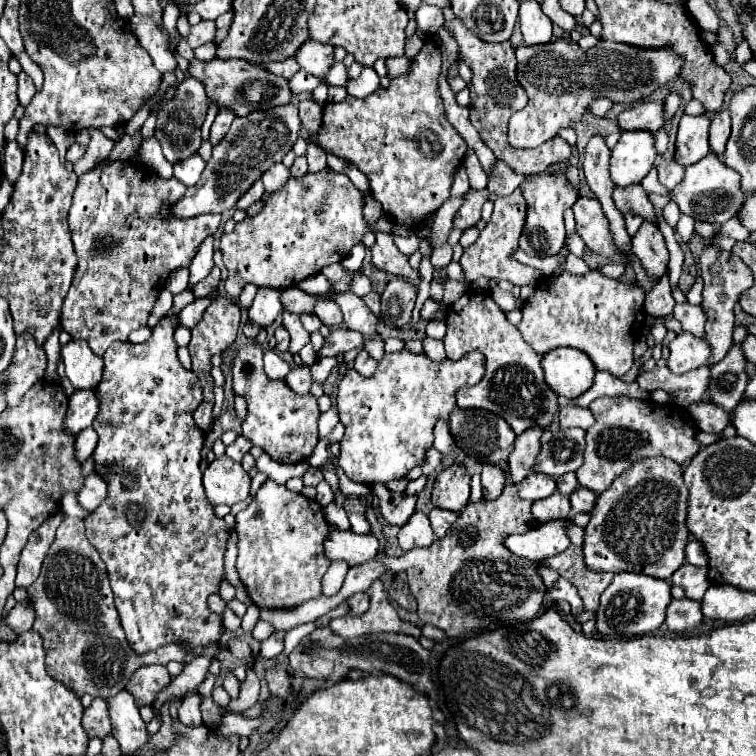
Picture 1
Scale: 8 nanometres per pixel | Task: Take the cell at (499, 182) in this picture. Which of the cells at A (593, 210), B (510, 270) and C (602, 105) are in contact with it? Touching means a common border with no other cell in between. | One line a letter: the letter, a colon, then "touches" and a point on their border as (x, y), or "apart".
A: apart
B: touches (509, 194)
C: apart

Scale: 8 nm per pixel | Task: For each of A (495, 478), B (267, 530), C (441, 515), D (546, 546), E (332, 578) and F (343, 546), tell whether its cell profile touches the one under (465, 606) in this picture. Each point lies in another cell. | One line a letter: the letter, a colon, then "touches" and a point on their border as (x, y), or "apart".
A: touches (496, 497)
B: touches (291, 608)
C: touches (449, 528)
D: touches (514, 553)
E: touches (341, 586)
F: touches (364, 561)

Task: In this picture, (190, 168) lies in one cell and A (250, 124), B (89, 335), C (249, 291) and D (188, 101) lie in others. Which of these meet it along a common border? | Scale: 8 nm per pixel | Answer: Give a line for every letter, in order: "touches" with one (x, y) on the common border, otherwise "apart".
A: touches (200, 177)
B: touches (180, 181)
C: apart
D: touches (185, 158)

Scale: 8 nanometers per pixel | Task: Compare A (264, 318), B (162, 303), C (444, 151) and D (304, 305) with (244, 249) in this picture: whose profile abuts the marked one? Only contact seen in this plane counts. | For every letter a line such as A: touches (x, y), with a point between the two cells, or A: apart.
A: touches (270, 287)
B: apart
C: touches (389, 217)
D: touches (287, 287)

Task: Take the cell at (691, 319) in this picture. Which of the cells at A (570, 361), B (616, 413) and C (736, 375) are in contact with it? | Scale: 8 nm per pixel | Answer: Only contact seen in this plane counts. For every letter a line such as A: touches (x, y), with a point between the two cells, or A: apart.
A: apart
B: apart
C: apart

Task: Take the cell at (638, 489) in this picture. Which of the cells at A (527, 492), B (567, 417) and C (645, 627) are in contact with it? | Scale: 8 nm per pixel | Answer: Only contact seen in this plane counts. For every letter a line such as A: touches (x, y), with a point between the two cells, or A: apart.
A: apart
B: apart
C: touches (643, 574)

